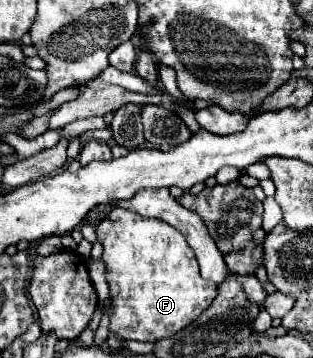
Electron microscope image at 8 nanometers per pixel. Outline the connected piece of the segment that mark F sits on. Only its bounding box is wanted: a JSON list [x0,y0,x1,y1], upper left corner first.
[97,206,217,342]

